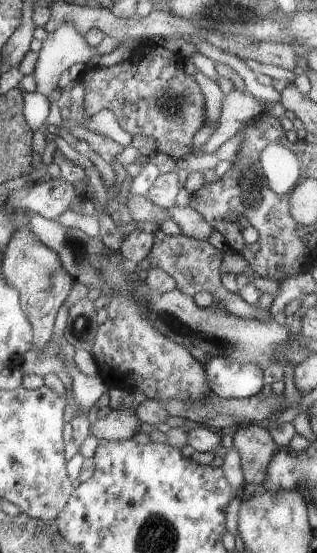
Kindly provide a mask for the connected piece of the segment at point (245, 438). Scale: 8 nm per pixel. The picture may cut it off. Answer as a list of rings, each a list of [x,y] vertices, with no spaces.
[[[258,423],[248,424],[247,426],[235,427],[226,434],[228,445],[240,453],[243,475],[246,483],[252,483],[259,489],[266,483],[266,469],[272,457],[276,455],[278,447],[270,433],[264,427],[259,427]]]

